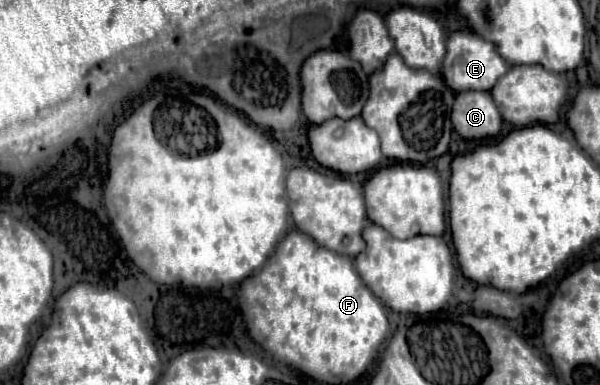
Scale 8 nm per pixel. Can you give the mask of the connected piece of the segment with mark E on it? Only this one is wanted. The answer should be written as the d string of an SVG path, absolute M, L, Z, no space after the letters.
M454 32L454 34L450 34L446 50L448 52L446 52L446 58L444 58L442 76L444 76L444 82L454 92L466 92L466 90L488 92L488 90L494 88L494 82L498 82L498 78L502 78L502 74L506 74L506 70L510 68L506 64L506 60L494 50L494 46L490 46L490 42L482 40L474 32Z

